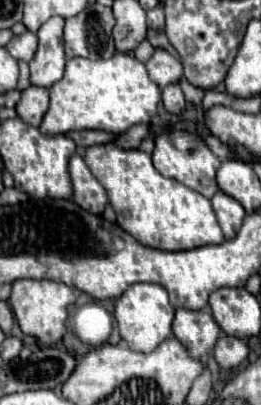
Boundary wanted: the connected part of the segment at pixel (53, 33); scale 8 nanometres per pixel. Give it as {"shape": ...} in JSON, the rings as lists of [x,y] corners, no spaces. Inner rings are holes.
{"shape":[[[51,16],[37,32],[39,50],[29,62],[31,84],[35,86],[53,86],[59,78],[63,78],[67,64],[63,46],[63,24],[65,20],[61,16]]]}

